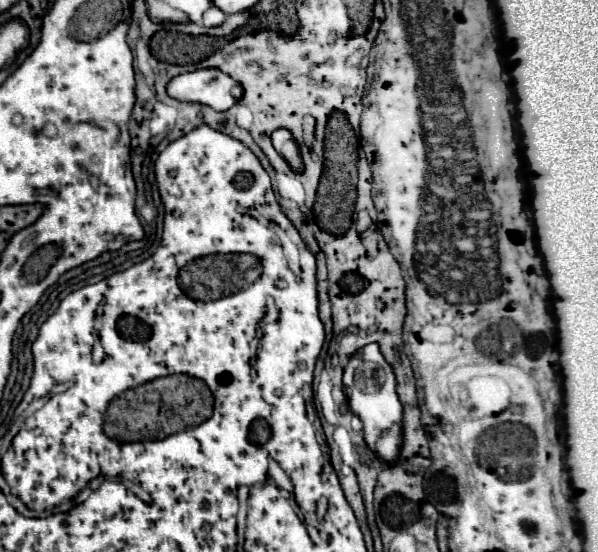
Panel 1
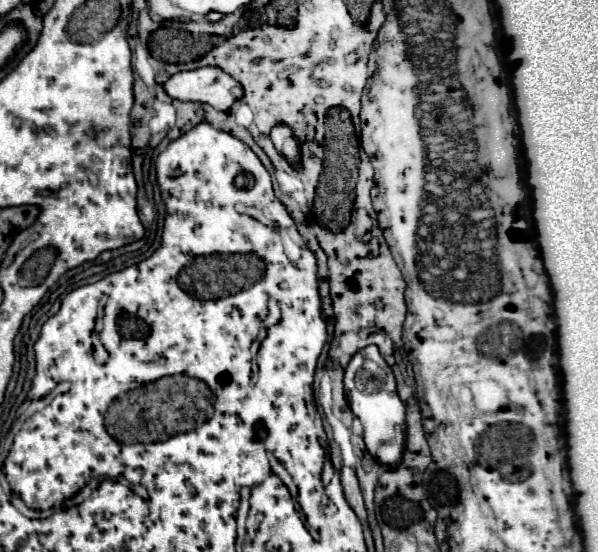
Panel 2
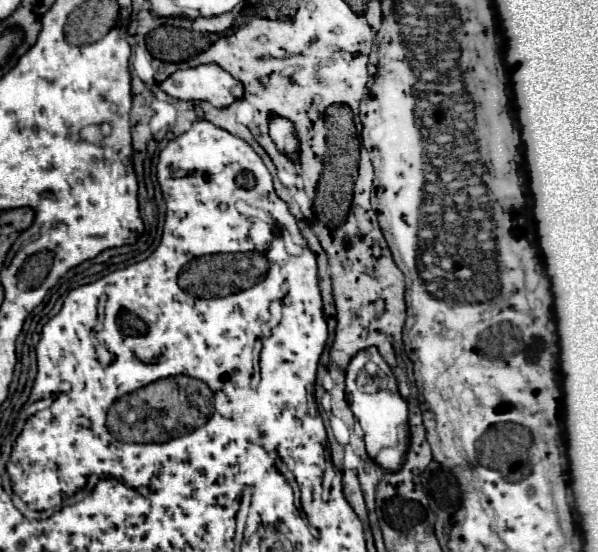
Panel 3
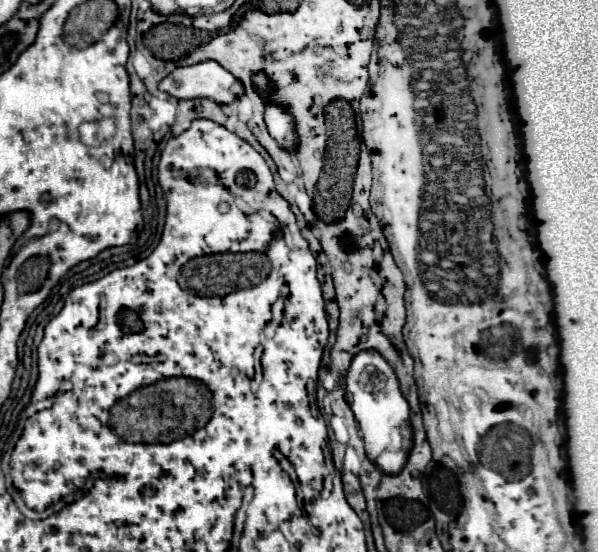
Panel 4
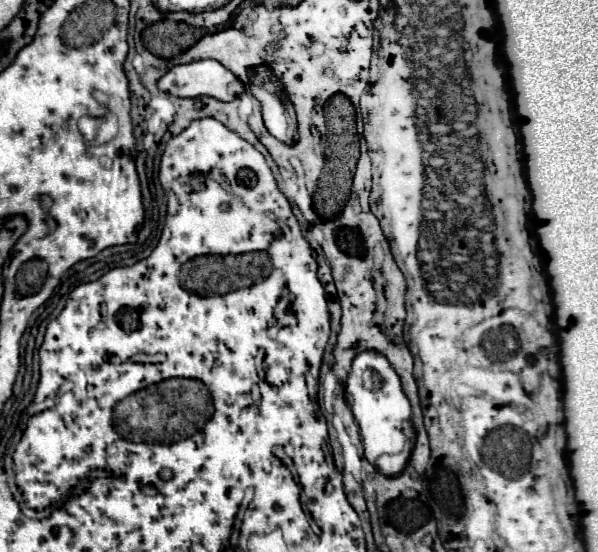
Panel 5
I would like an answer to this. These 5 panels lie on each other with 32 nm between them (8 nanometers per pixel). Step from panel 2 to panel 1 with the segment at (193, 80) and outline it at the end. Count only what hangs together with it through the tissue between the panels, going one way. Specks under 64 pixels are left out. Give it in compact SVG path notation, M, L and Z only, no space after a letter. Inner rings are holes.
M202 68L174 76L166 84L166 92L168 96L180 102L200 102L222 112L234 106L236 96L232 94L232 90L236 86L238 82L232 80L228 74L224 74L222 70Z

